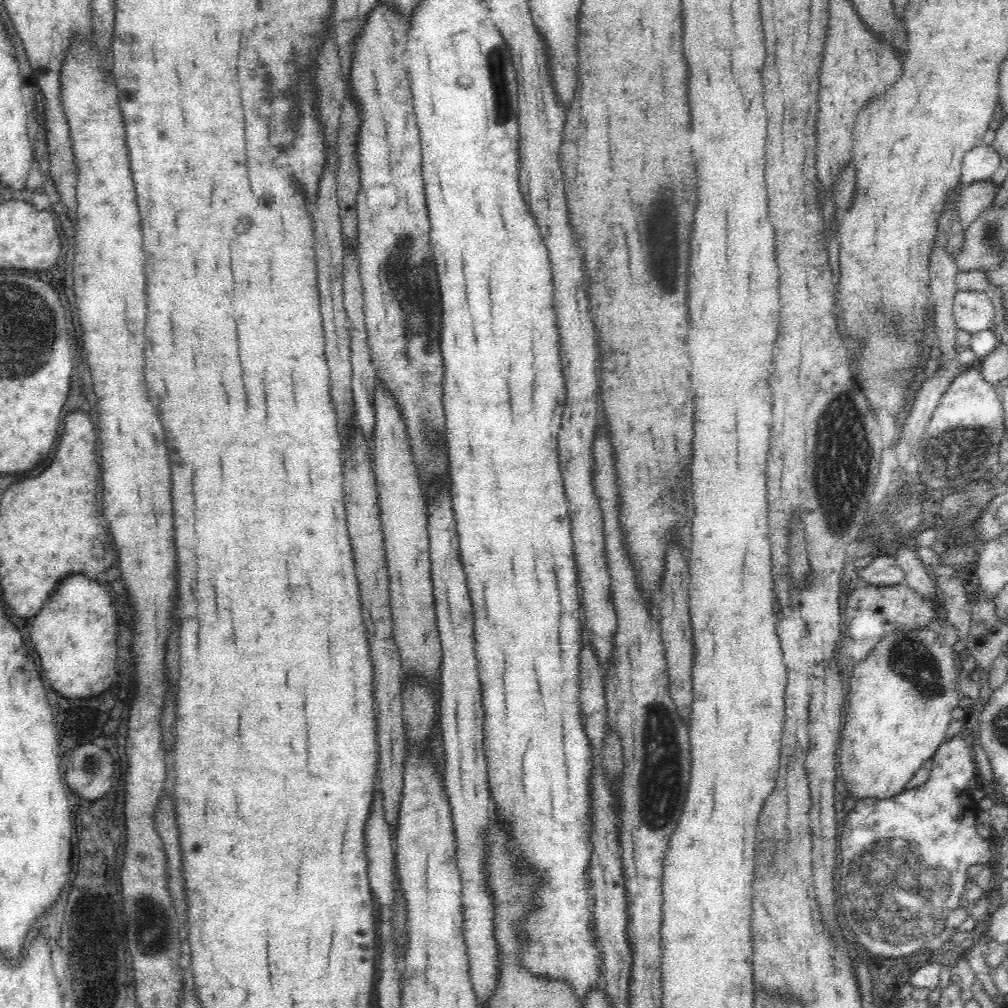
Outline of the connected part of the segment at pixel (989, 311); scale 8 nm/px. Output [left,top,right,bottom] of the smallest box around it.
[952,291,994,333]

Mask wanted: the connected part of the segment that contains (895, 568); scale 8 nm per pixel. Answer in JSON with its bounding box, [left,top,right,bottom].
[857,552,904,586]

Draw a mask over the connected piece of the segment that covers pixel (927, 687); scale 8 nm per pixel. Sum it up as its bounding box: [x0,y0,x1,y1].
[840,627,962,800]

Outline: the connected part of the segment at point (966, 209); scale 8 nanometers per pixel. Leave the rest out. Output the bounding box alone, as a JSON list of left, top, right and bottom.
[957,179,997,228]

